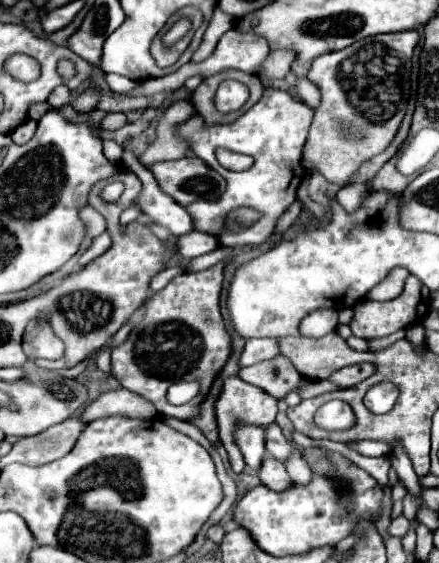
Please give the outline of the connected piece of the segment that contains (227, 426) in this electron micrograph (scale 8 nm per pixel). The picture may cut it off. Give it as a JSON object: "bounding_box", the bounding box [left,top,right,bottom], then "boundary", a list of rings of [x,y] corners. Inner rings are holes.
{"bounding_box":[215,376,278,474],"boundary":[[[231,376],[223,382],[223,388],[221,388],[221,394],[215,402],[215,418],[217,418],[217,428],[219,428],[219,438],[229,454],[229,462],[231,462],[231,468],[235,474],[241,474],[245,470],[245,462],[243,462],[243,456],[239,452],[239,448],[235,446],[233,442],[233,424],[237,420],[243,420],[247,424],[255,424],[261,427],[267,427],[269,424],[273,423],[276,419],[278,412],[278,401],[273,398],[267,392],[259,390],[257,386],[251,386],[247,382],[243,382],[241,378],[237,376]],[[253,410],[253,412],[251,412]],[[253,418],[255,420],[253,420]]]}

